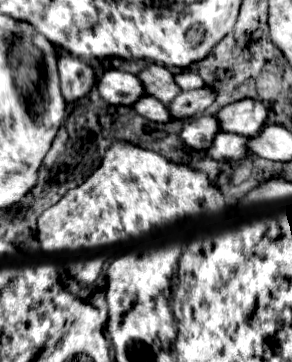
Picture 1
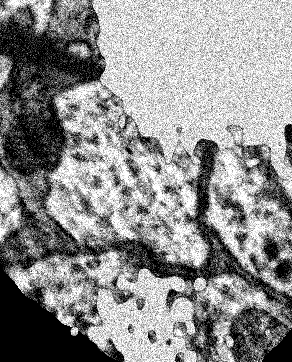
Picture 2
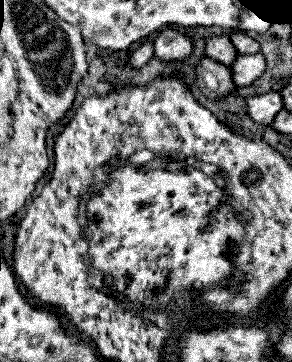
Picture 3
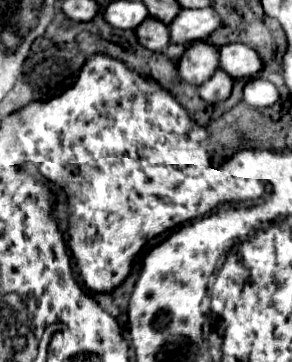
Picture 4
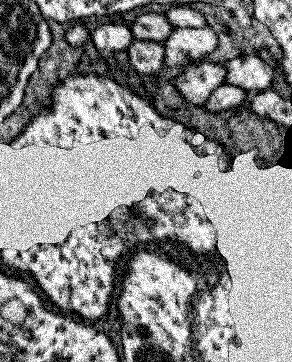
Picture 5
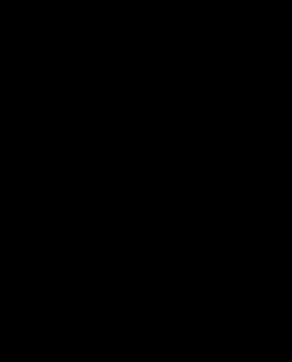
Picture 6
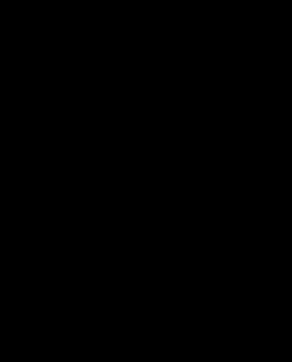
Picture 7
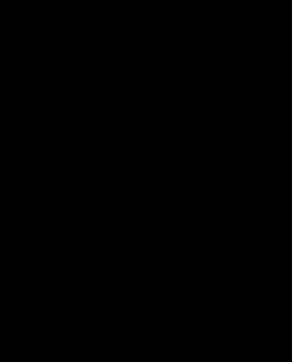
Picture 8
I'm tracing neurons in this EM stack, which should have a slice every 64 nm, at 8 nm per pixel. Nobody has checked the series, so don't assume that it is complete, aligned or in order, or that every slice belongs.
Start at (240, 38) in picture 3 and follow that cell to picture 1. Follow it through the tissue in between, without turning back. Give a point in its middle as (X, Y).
(187, 81)

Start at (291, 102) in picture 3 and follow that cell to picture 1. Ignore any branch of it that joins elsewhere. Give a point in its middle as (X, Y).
(248, 117)

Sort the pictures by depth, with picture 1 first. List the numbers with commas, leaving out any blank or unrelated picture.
1, 2, 4, 5, 3

